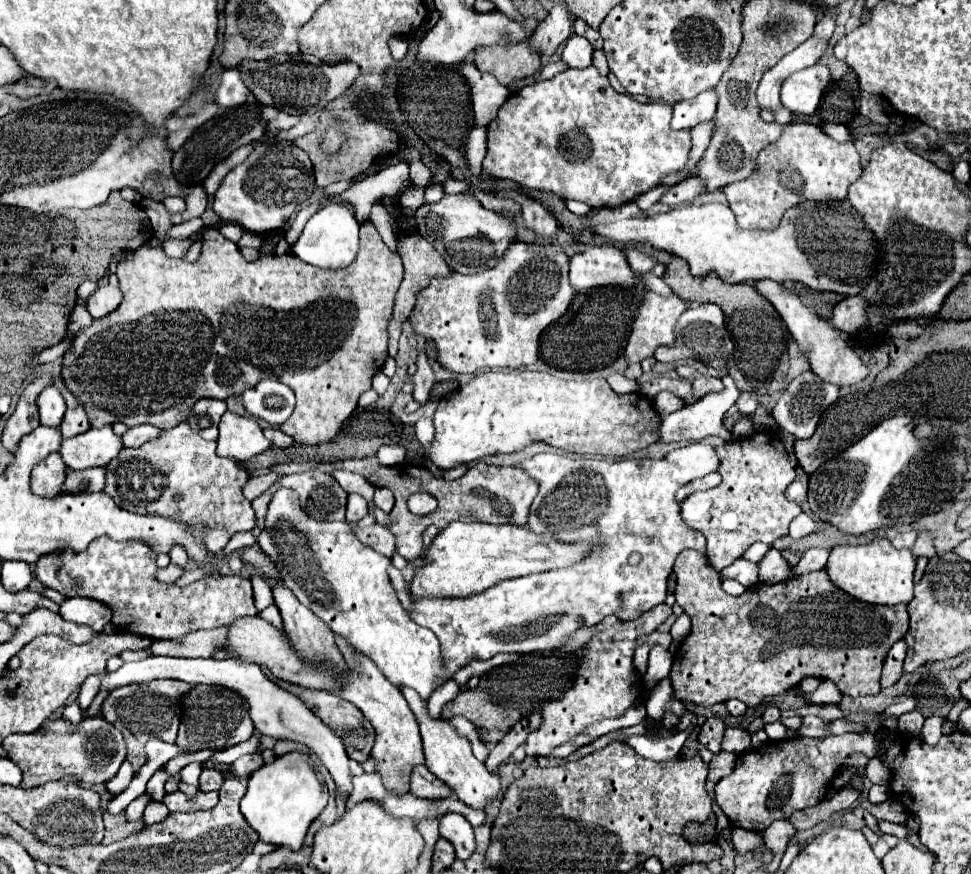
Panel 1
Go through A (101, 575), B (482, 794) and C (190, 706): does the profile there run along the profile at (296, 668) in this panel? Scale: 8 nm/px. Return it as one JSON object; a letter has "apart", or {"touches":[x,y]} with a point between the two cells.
{"A":{"touches":[242,618]},"B":{"touches":[417,724]},"C":"apart"}

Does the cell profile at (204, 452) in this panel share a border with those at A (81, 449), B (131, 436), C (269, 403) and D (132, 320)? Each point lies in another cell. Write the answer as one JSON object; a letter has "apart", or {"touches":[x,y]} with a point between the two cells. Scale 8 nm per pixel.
{"A":{"touches":[113,457]},"B":{"touches":[144,442]},"C":"apart","D":{"touches":[174,426]}}

